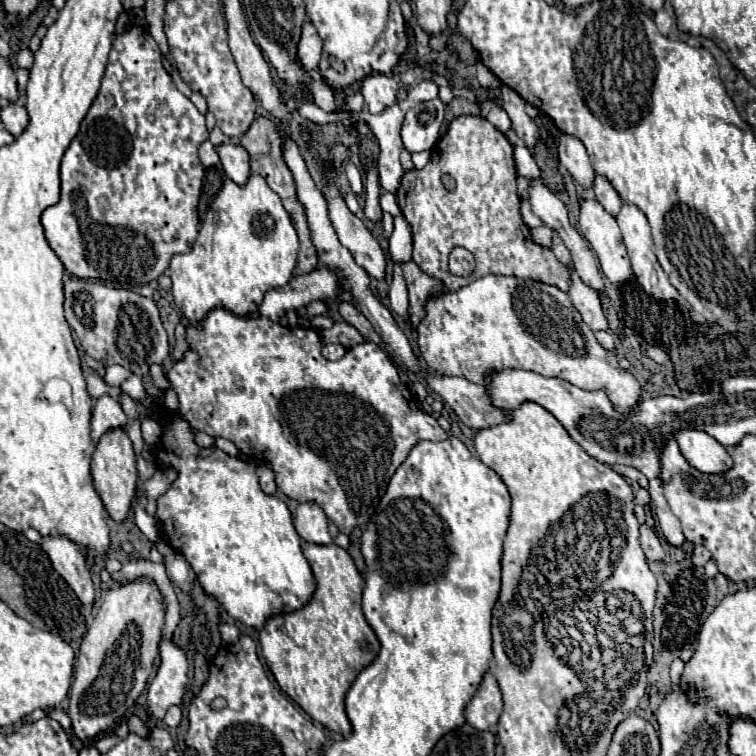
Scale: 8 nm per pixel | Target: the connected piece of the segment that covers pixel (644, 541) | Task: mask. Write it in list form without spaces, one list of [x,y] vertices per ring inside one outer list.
[[[647,524],[641,526],[641,548],[643,548],[649,562],[663,562],[665,560],[665,550],[663,550],[657,534]]]

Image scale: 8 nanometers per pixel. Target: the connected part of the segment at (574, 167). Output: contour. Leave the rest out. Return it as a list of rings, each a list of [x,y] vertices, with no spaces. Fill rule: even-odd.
[[[561,132],[559,142],[557,142],[557,150],[559,150],[559,162],[561,166],[565,166],[569,170],[569,174],[583,184],[585,188],[593,184],[593,166],[589,162],[587,150],[583,146],[583,142],[579,142],[579,138]]]

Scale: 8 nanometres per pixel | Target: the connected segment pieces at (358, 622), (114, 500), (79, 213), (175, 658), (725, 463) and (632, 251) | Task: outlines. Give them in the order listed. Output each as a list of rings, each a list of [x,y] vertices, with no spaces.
[[[303,544],[303,554],[315,576],[313,598],[299,610],[275,614],[259,632],[261,654],[277,684],[287,692],[315,722],[347,736],[351,732],[345,714],[345,694],[355,676],[373,662],[379,640],[361,612],[363,578],[349,556],[337,544]]]
[[[111,430],[99,440],[97,450],[93,454],[93,462],[91,462],[91,476],[93,476],[95,490],[105,506],[105,510],[109,512],[109,516],[115,522],[123,522],[131,510],[131,502],[135,498],[137,480],[139,480],[137,468],[135,468],[135,452],[133,452],[131,440],[127,436],[127,430]]]
[[[135,24],[121,34],[113,34],[109,64],[83,124],[61,160],[61,200],[41,216],[49,246],[61,258],[65,270],[77,278],[99,278],[119,286],[157,280],[169,266],[171,256],[187,254],[197,238],[197,202],[205,176],[197,148],[209,132],[205,116],[175,88],[163,66],[161,50],[147,28]]]
[[[162,638],[159,652],[159,670],[147,690],[147,704],[155,720],[163,720],[167,708],[183,700],[189,680],[189,656],[181,648]]]
[[[677,430],[675,440],[687,458],[687,462],[705,474],[717,474],[725,472],[733,466],[731,456],[727,450],[707,432],[701,430]]]
[[[623,202],[619,214],[615,216],[617,218],[617,224],[621,228],[621,234],[623,234],[623,242],[627,246],[627,254],[629,254],[629,260],[631,260],[631,268],[635,272],[635,278],[637,282],[645,288],[647,294],[659,298],[659,300],[679,300],[679,292],[671,286],[667,274],[663,272],[663,268],[659,266],[651,246],[653,246],[653,240],[651,240],[651,230],[649,230],[649,224],[647,224],[647,218],[645,214],[637,208],[637,206],[631,206],[629,202]]]

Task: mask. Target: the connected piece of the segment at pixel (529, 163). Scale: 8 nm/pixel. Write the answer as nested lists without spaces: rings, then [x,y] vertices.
[[[521,146],[514,147],[514,160],[519,176],[523,176],[529,179],[539,179],[540,170],[539,166],[535,164],[531,152],[527,148],[521,148]]]

